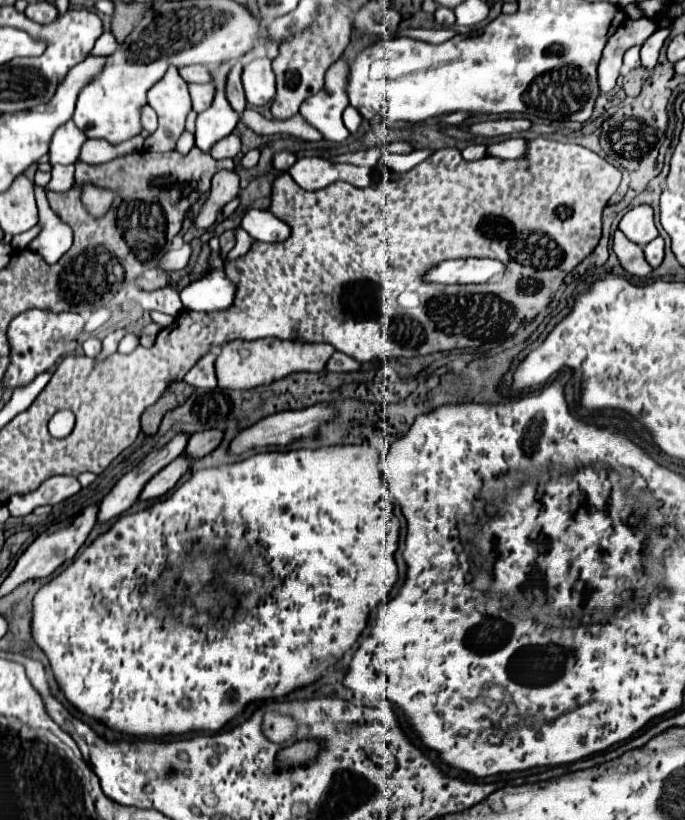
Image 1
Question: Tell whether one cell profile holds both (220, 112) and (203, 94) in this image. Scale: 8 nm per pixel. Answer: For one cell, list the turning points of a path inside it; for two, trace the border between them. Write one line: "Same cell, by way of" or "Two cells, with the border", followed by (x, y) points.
Two cells, with the border (198, 114), (205, 112), (207, 109), (209, 109), (209, 107), (213, 106), (216, 87), (215, 84), (212, 83)

